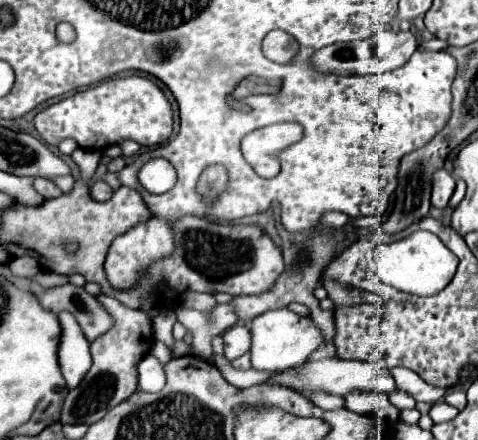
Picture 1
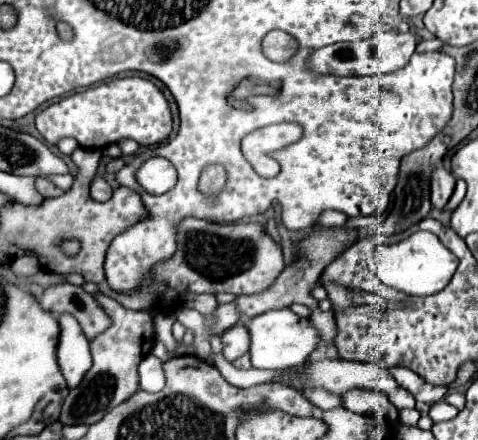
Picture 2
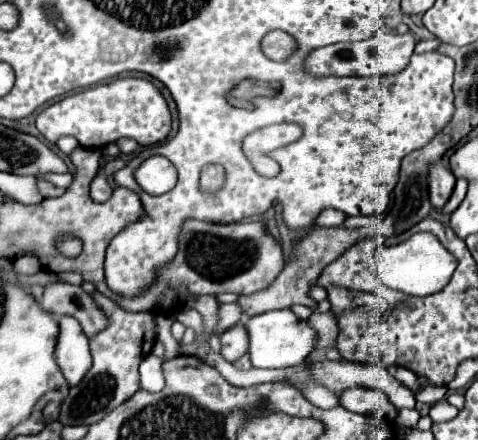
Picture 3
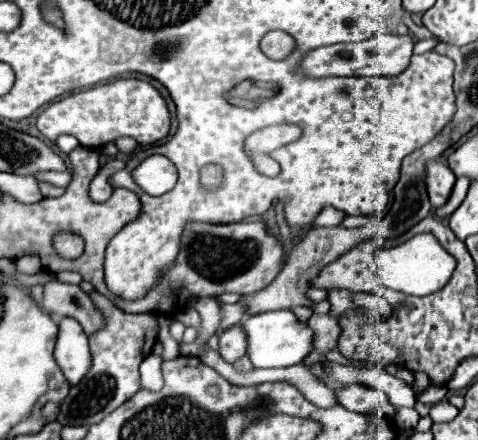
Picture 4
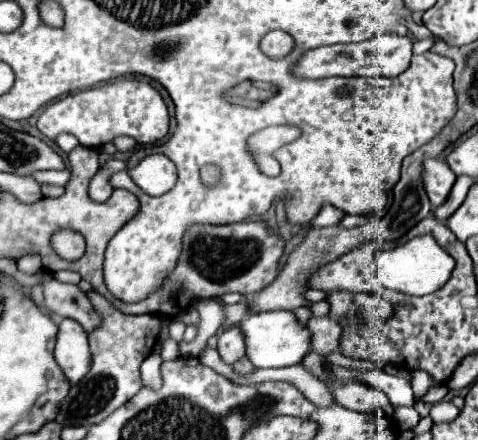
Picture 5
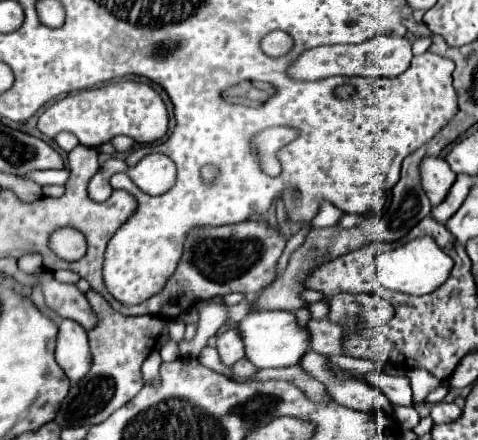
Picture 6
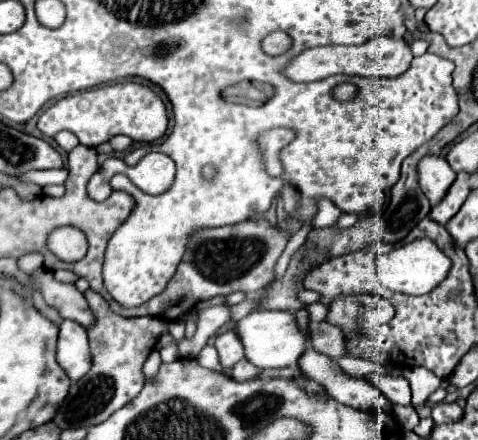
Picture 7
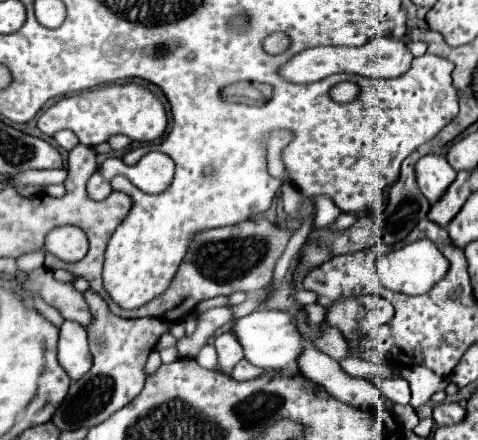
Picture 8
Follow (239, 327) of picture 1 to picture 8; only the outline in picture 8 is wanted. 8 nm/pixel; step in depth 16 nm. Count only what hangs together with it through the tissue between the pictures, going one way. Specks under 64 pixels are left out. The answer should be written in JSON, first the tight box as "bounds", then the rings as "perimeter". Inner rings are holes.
{"bounds":[214,332,242,374],"perimeter":[[[226,332],[226,334],[220,334],[214,342],[214,348],[218,352],[218,366],[220,366],[220,372],[224,374],[230,374],[232,368],[242,360],[242,346],[238,344],[238,340],[234,338],[232,332]]]}

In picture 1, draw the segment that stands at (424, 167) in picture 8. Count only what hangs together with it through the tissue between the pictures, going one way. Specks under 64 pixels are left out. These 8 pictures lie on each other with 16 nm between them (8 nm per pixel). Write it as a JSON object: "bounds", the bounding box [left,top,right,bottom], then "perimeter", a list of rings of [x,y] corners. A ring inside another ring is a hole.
{"bounds":[432,168,456,208],"perimeter":[[[438,168],[432,176],[432,206],[442,208],[442,204],[448,204],[452,192],[454,192],[456,180],[452,178],[450,172],[444,168]]]}

